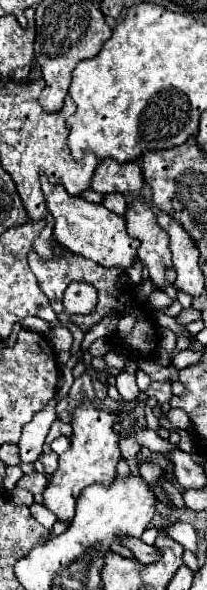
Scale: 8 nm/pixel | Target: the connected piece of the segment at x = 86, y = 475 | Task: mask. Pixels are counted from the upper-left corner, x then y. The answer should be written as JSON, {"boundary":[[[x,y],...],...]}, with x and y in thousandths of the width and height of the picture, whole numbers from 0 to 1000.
{"boundary":[[[406,678],[348,695],[348,739],[338,739],[338,759],[290,769],[290,790],[251,807],[242,824],[213,831],[213,851],[222,861],[251,864],[280,881],[338,885],[357,878],[357,861],[386,834],[464,817],[493,820],[541,820],[560,810],[560,786],[589,776],[570,746],[580,739],[560,736],[551,722],[570,719],[570,708],[541,705],[531,698],[473,692],[454,681]]]}

